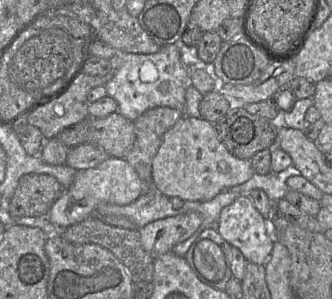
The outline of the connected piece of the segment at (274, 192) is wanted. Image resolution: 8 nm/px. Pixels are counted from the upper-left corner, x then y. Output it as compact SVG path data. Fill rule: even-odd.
M289 167L287 170L278 174L274 172L267 175L254 173L245 183L233 187L230 190L235 193L244 194L254 189L260 189L268 195L273 203L277 203L281 199L286 199L286 193L289 190L286 178L294 174L299 174L295 167Z

